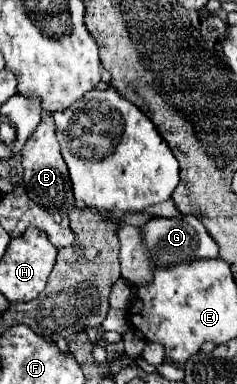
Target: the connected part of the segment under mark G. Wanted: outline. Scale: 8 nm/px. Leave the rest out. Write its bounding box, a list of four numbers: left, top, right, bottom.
[142,215,218,265]

